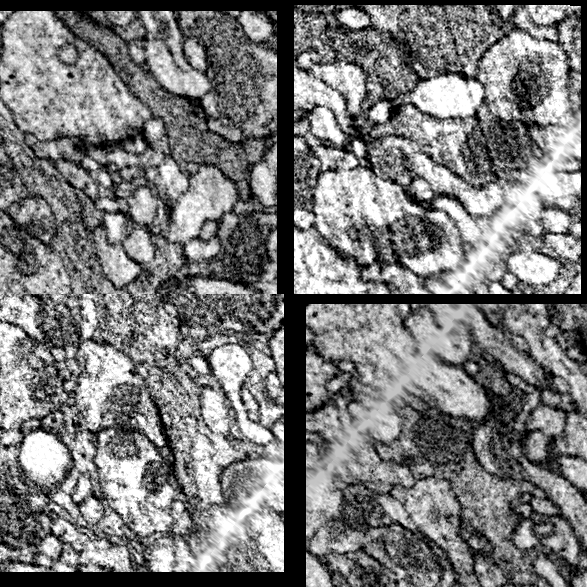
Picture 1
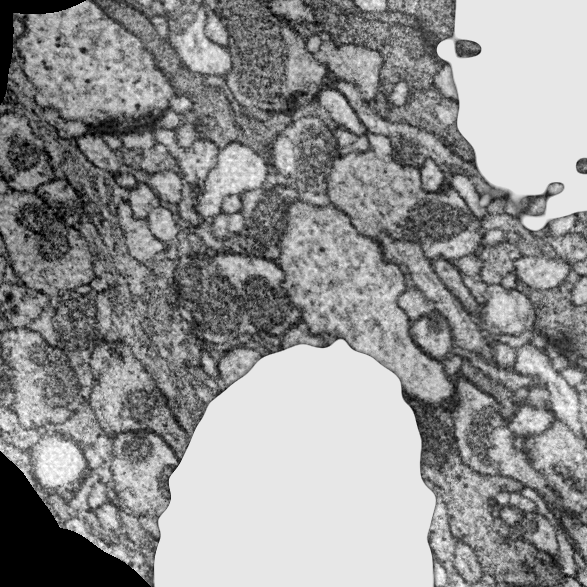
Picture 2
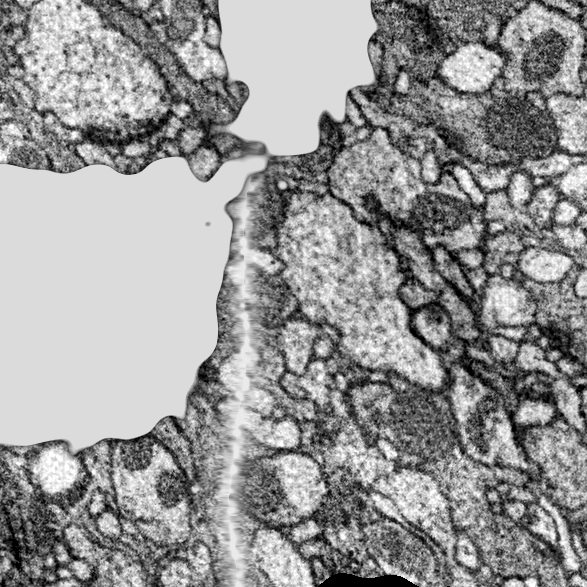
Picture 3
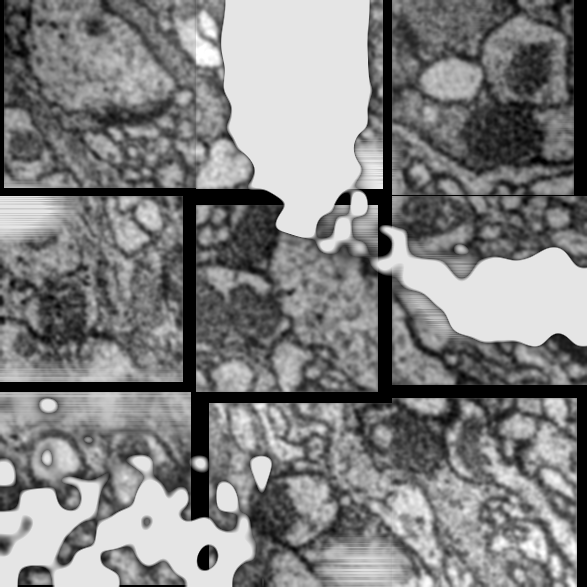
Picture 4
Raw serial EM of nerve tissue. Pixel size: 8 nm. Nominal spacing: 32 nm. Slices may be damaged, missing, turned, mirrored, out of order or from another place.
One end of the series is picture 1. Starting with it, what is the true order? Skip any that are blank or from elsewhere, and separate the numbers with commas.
1, 4, 2, 3

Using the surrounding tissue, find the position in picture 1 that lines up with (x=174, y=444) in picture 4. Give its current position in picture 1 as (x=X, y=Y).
(x=162, y=440)

